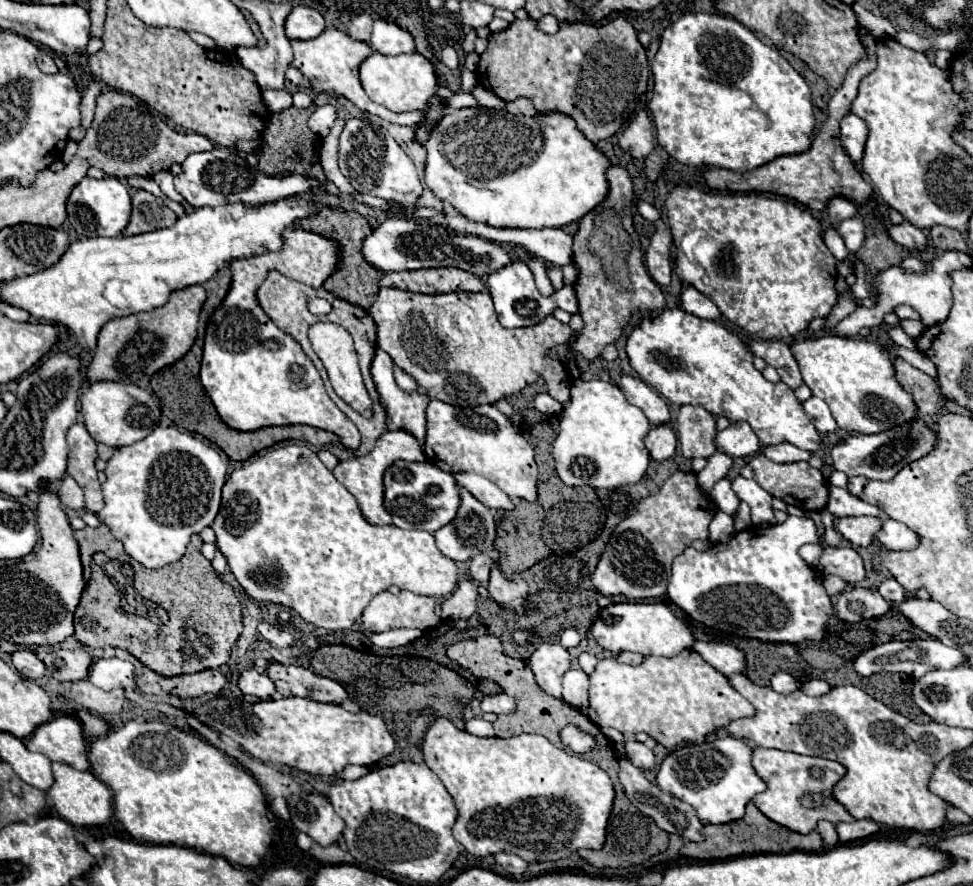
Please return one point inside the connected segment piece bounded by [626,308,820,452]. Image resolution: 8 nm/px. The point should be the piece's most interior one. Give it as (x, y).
(692, 361)

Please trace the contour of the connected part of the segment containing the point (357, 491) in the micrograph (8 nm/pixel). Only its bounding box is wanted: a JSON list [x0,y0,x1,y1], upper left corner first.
[332,430,424,526]

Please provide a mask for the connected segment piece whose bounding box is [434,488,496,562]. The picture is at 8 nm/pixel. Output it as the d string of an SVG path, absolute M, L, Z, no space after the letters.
M464 488L460 490L460 496L462 496L462 504L460 504L458 516L450 524L446 524L446 528L440 528L438 532L434 532L438 550L454 562L466 562L482 552L492 552L494 550L492 544L496 538L496 526L490 510L474 496L470 496L470 492L466 492Z

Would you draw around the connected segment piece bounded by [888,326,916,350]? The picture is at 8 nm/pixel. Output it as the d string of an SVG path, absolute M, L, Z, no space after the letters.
M894 326L894 328L890 328L888 330L888 334L890 334L890 338L898 344L898 346L904 346L904 348L910 348L910 350L914 350L916 348L916 340L914 338L910 338L900 326Z

